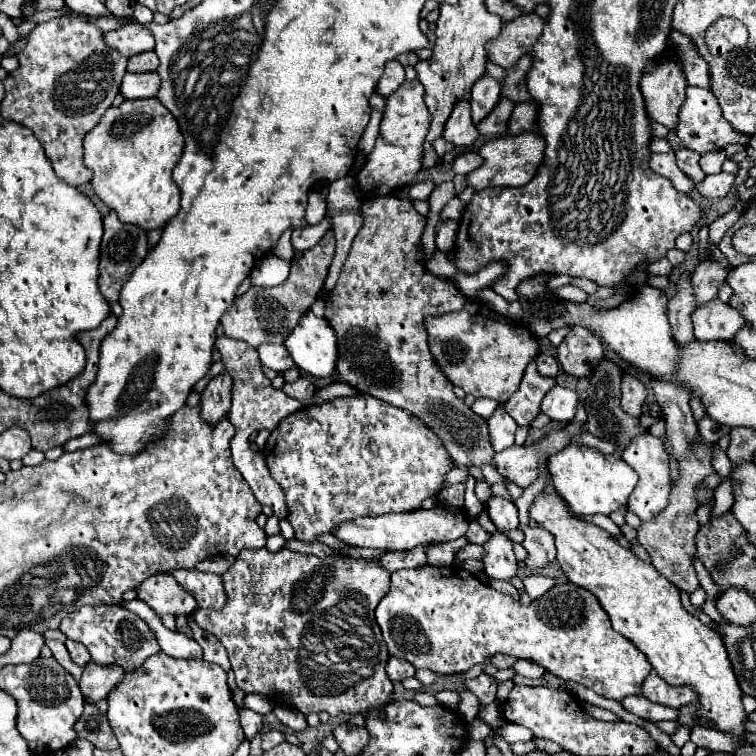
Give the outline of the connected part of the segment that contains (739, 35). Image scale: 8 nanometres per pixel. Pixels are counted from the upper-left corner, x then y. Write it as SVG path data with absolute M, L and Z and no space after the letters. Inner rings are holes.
M718 19L706 31L706 43L710 51L732 51L748 41L748 31L740 21Z

